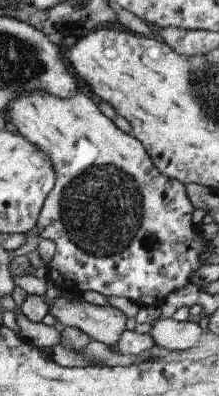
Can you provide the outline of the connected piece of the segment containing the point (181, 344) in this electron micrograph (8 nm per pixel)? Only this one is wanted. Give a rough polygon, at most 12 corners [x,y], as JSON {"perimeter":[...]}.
{"perimeter":[[159,318],[154,345],[171,351],[196,345],[198,324]]}

